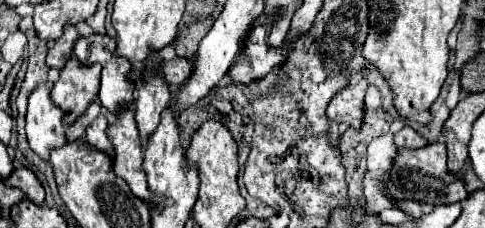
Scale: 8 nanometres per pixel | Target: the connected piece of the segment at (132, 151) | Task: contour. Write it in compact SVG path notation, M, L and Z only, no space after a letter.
M131 107L121 113L121 117L115 117L115 123L109 125L107 135L113 143L115 149L115 159L113 159L113 171L117 177L125 179L131 191L141 197L143 201L151 201L145 173L143 173L143 147L141 139L137 133L137 125L133 119Z

